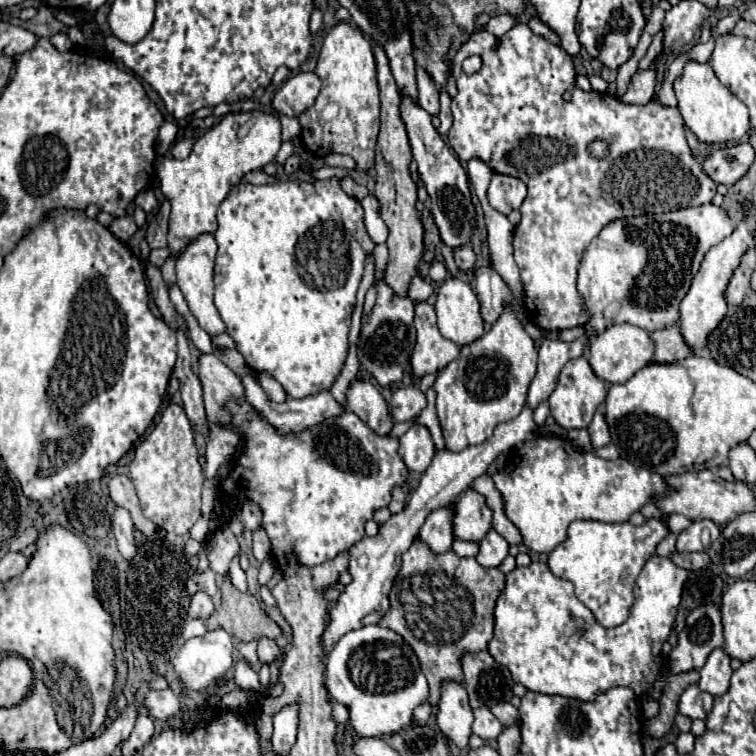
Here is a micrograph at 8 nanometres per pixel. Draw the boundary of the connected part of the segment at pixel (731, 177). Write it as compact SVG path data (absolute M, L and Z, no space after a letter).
M741 142L741 144L723 146L723 148L713 150L703 160L701 166L713 182L731 186L749 170L753 160L755 160L755 152L753 152L751 144Z

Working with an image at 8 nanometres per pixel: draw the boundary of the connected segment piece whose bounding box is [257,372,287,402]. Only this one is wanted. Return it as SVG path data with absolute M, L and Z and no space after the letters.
M259 372L257 378L259 378L259 384L263 386L263 390L267 392L267 396L271 400L275 400L275 402L285 402L287 400L287 394L285 394L283 386L273 376L269 376L267 372Z

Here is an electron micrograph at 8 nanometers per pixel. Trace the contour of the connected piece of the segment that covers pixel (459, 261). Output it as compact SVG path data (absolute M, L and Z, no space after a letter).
M459 246L453 250L455 256L455 264L459 266L461 272L471 272L475 266L475 252L471 250L471 246Z

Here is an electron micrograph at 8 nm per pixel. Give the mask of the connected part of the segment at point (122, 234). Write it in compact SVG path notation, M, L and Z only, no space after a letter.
M125 216L125 218L115 218L113 224L109 226L109 230L113 232L115 238L119 238L123 244L127 244L127 240L137 232L137 224L133 222L131 216Z

